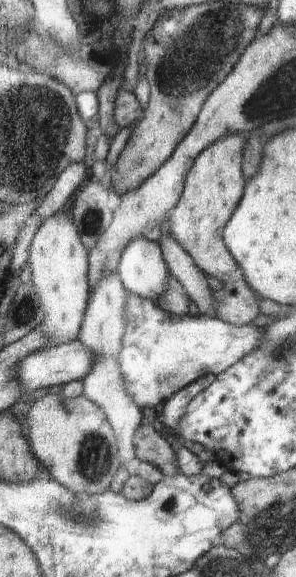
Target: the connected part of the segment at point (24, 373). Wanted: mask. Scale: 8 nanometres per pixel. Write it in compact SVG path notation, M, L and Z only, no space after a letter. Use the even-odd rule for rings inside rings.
M76 338L70 343L59 346L48 346L36 353L30 353L28 357L20 360L16 365L16 378L22 383L23 389L31 392L42 387L53 387L54 385L66 385L71 381L80 381L90 373L94 365L94 355L90 349L86 349L80 339Z

